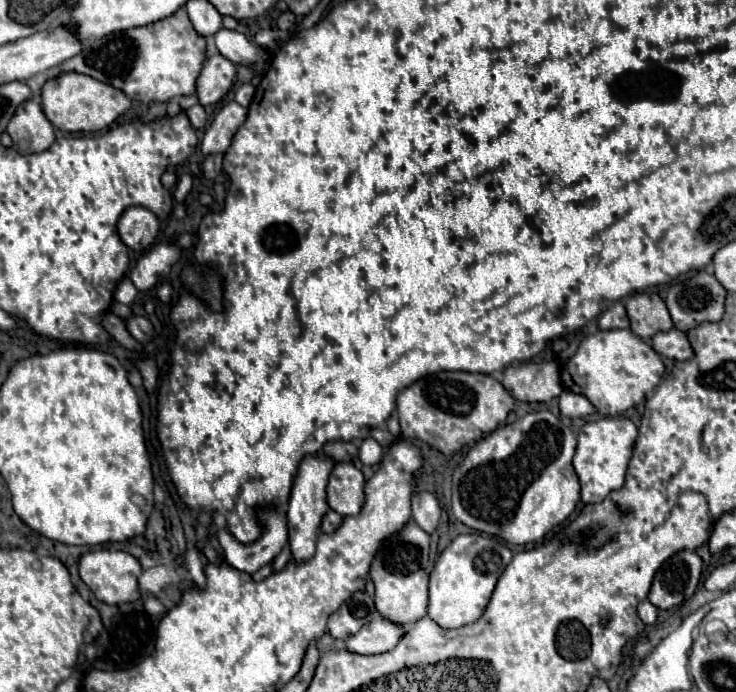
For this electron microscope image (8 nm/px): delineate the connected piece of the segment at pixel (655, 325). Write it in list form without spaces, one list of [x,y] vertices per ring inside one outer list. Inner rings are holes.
[[[638,292],[626,300],[630,328],[642,340],[650,340],[656,332],[666,332],[674,326],[664,300],[654,292]]]

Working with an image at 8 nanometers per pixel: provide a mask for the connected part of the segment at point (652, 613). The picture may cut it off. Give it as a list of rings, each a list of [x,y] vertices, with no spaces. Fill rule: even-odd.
[[[644,600],[642,604],[638,604],[638,616],[642,618],[644,624],[654,624],[656,616],[658,616],[658,610],[648,600]]]

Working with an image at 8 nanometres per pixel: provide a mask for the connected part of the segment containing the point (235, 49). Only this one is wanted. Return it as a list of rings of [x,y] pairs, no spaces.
[[[220,28],[214,34],[214,42],[216,42],[218,52],[226,56],[228,60],[232,60],[234,64],[260,64],[270,58],[266,50],[262,50],[260,46],[256,48],[244,34],[236,30]]]

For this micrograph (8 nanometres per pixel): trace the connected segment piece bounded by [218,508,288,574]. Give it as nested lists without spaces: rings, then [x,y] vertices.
[[[280,508],[276,510],[260,510],[258,522],[262,524],[262,536],[254,544],[238,544],[226,530],[218,534],[220,544],[224,548],[226,562],[246,574],[254,574],[262,566],[270,564],[274,556],[286,546],[288,532],[286,532],[286,520]]]

